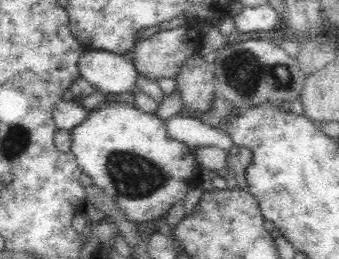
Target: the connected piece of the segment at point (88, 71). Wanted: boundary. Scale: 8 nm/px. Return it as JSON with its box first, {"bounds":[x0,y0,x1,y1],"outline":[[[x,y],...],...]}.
{"bounds":[78,48,140,94],"outline":[[[87,48],[78,66],[80,76],[104,94],[132,91],[140,75],[133,60],[105,50]]]}

